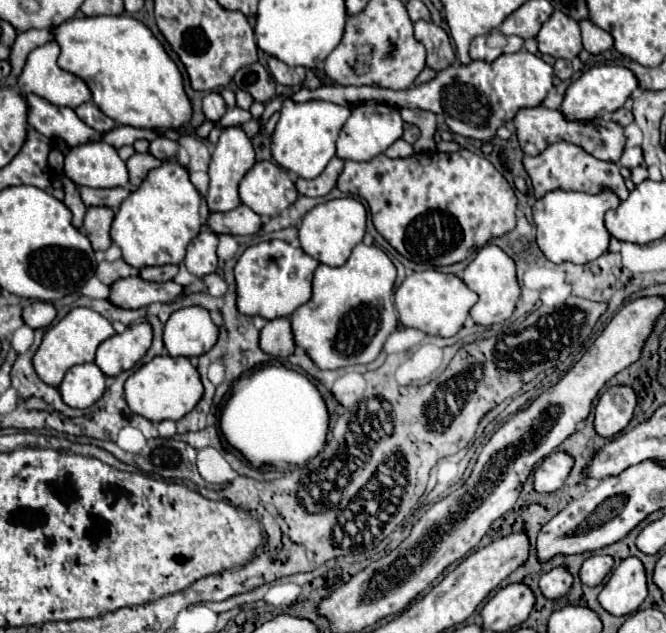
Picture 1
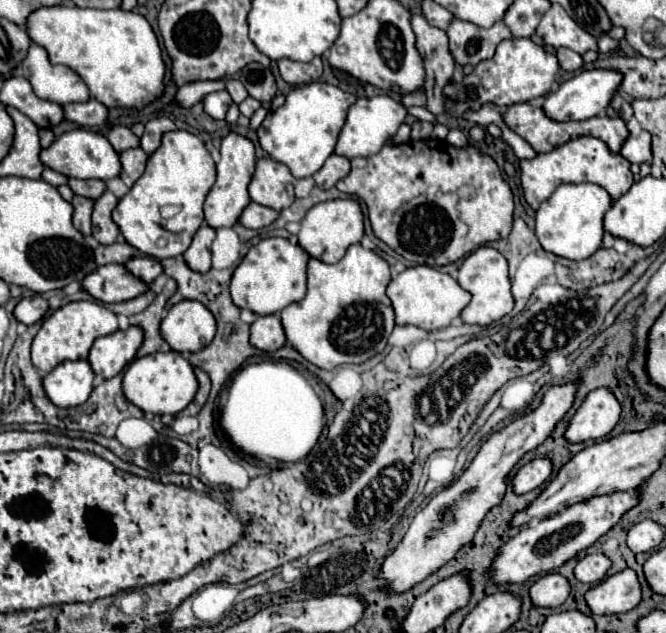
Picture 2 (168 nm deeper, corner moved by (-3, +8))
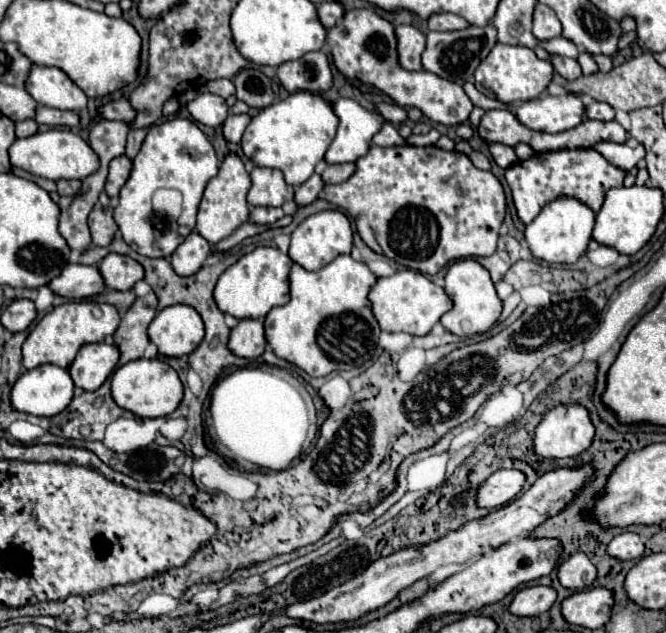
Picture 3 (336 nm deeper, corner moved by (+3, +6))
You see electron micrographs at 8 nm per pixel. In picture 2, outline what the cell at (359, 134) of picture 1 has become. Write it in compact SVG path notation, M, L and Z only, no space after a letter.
M375 95L375 97L359 97L347 113L347 123L343 125L343 131L339 135L335 153L343 155L347 159L353 157L369 157L375 155L399 129L399 125L405 121L407 109L395 101L389 95Z

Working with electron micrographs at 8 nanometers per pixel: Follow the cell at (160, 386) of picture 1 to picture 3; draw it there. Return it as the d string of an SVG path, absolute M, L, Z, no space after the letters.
M137 359L115 369L111 375L111 395L115 403L137 417L167 417L183 399L183 383L173 367L161 359Z

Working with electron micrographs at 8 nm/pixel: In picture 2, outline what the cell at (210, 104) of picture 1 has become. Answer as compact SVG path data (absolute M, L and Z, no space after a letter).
M215 91L215 93L209 93L205 99L203 99L203 105L205 105L205 113L211 115L213 119L225 119L225 113L231 105L231 95L227 91Z

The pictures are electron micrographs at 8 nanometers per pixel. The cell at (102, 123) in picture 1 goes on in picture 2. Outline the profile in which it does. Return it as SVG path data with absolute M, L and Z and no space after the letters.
M91 97L85 103L67 103L63 109L65 109L65 119L81 127L103 125L109 115L109 109L103 103L99 103L95 97Z

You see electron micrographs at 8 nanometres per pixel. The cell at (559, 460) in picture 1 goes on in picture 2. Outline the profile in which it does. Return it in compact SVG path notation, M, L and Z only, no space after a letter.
M545 457L533 459L531 463L523 465L519 469L519 473L515 475L515 479L513 479L513 491L515 493L529 493L529 491L545 485L549 481L551 473L553 473L551 459L545 459Z

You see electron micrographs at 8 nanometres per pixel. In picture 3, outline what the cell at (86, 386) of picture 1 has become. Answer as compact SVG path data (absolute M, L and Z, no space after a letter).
M39 365L37 369L25 371L15 381L15 385L11 387L9 399L11 399L11 407L15 411L23 411L23 413L39 415L39 417L53 417L71 403L73 391L75 391L75 385L73 385L67 369L61 369L57 365Z

